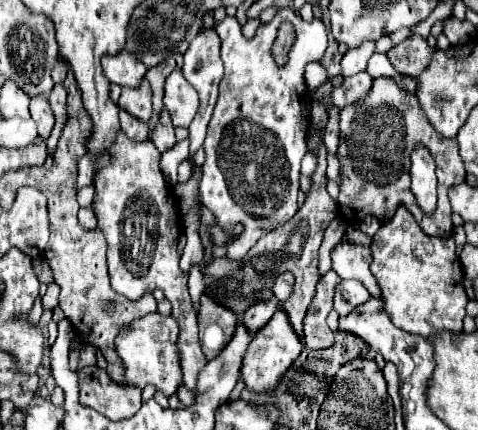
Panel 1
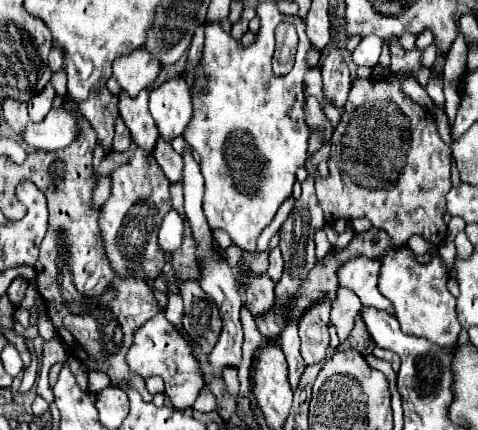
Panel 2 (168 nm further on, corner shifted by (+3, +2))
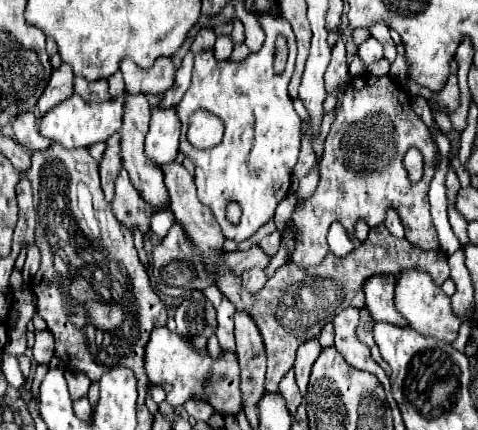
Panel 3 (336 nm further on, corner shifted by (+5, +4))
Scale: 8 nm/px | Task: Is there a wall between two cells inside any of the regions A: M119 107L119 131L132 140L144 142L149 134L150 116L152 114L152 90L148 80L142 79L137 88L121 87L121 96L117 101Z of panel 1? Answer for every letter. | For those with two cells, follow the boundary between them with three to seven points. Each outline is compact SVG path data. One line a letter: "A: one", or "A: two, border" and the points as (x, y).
A: two, border (119, 109), (124, 109), (147, 123)

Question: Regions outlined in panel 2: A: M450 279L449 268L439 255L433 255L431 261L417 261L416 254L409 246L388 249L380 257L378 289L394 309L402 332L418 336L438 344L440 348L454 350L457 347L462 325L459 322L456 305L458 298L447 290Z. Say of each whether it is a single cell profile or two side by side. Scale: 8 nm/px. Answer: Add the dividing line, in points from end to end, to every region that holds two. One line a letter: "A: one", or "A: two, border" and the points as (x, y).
A: one

